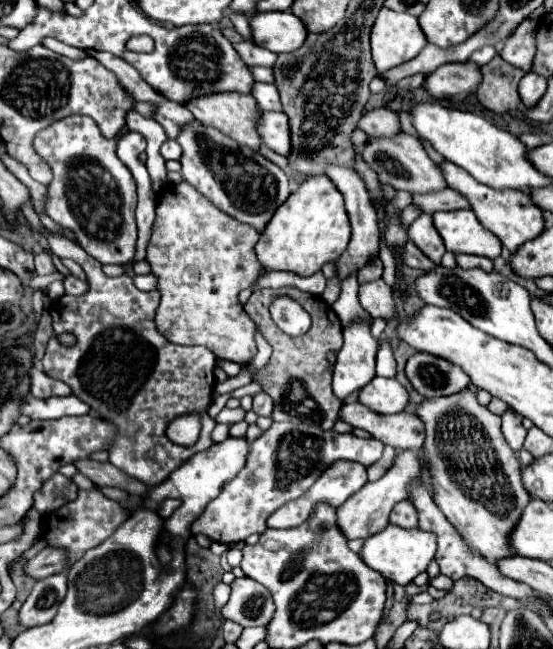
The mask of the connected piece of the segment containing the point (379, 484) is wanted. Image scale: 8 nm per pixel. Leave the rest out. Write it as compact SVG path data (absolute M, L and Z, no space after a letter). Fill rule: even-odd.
M402 451L396 455L396 463L384 473L382 479L374 481L374 483L366 483L366 487L362 487L362 491L358 491L358 495L352 495L342 507L336 509L336 525L342 531L342 535L350 541L350 539L366 539L378 531L382 531L388 525L388 515L392 511L392 507L406 499L408 491L406 485L412 479L420 479L422 475L422 463L418 459L416 451Z

